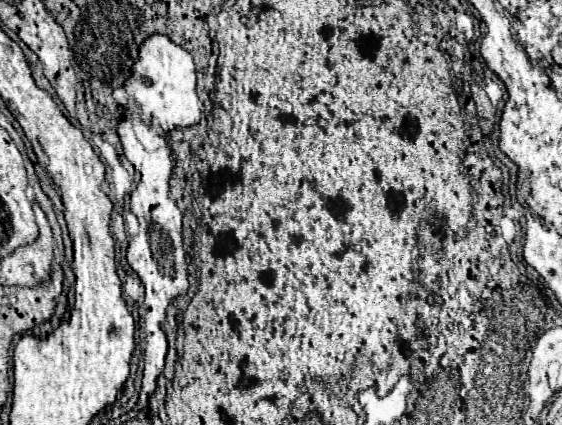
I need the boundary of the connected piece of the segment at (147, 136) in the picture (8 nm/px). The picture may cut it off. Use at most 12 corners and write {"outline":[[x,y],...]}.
{"outline":[[140,47],[118,135],[140,171],[128,263],[145,288],[142,409],[188,291],[168,133],[202,117],[192,55]]}

